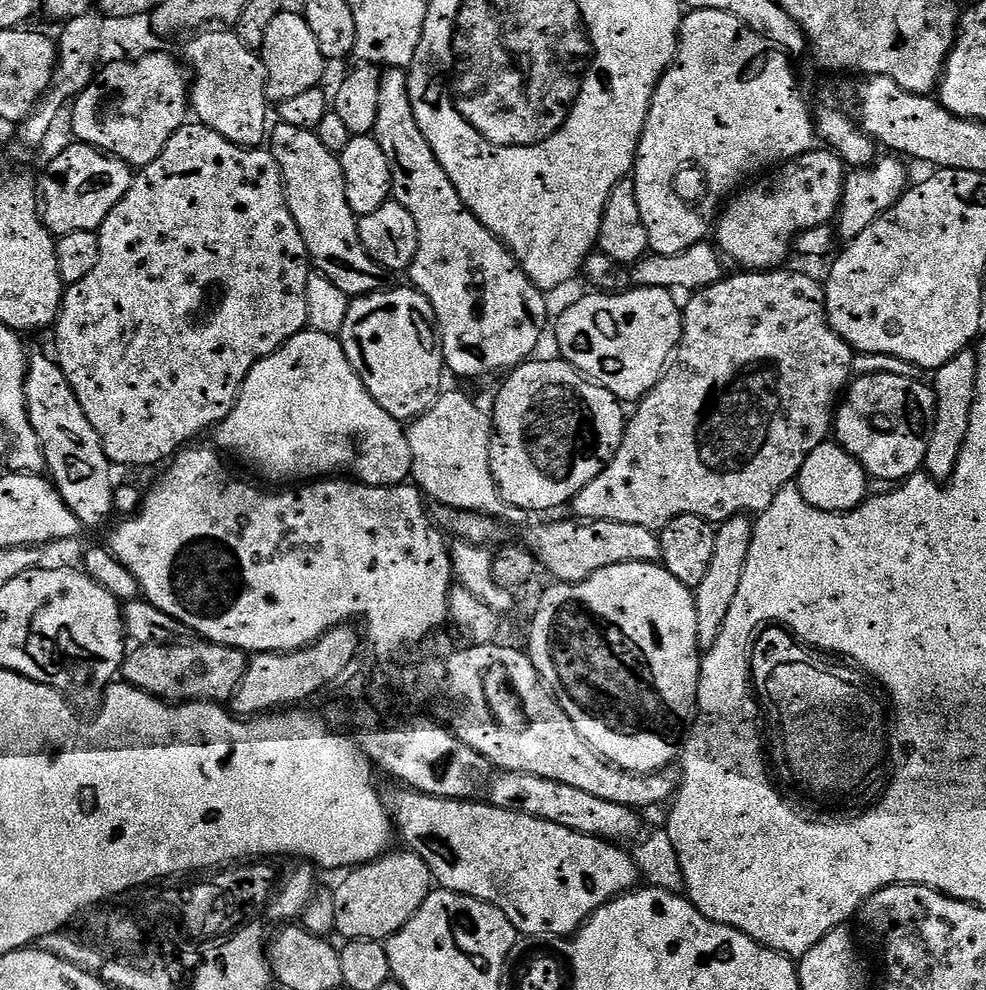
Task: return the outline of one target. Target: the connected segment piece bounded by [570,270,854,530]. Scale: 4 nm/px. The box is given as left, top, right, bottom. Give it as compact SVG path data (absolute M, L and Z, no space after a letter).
M748 270L745 276L729 275L717 284L691 293L692 296L682 308L684 329L680 343L665 373L658 383L648 391L647 396L635 405L636 413L631 413L624 429L624 437L611 462L570 501L575 515L581 521L610 520L630 522L634 526L646 526L659 530L676 516L701 516L709 522L723 522L731 516L759 514L766 511L770 502L787 484L799 477L806 458L819 444L829 439L834 428L834 409L838 397L849 387L853 375L854 353L841 336L834 331L828 321L828 311L824 305L824 289L821 281L807 276L804 272L784 272L785 270Z

